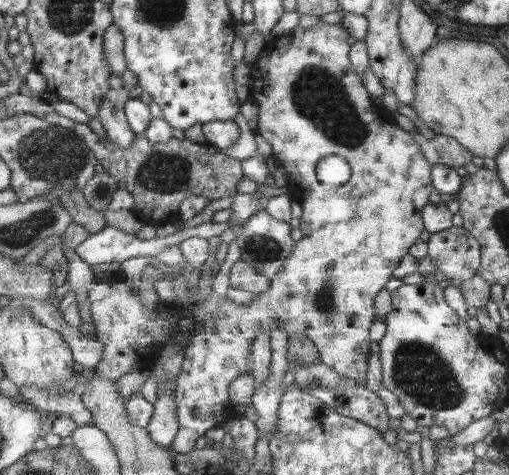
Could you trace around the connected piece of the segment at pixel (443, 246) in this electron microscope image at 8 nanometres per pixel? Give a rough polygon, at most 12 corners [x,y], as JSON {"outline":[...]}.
{"outline":[[463,226],[432,233],[440,276],[478,275],[482,248]]}

